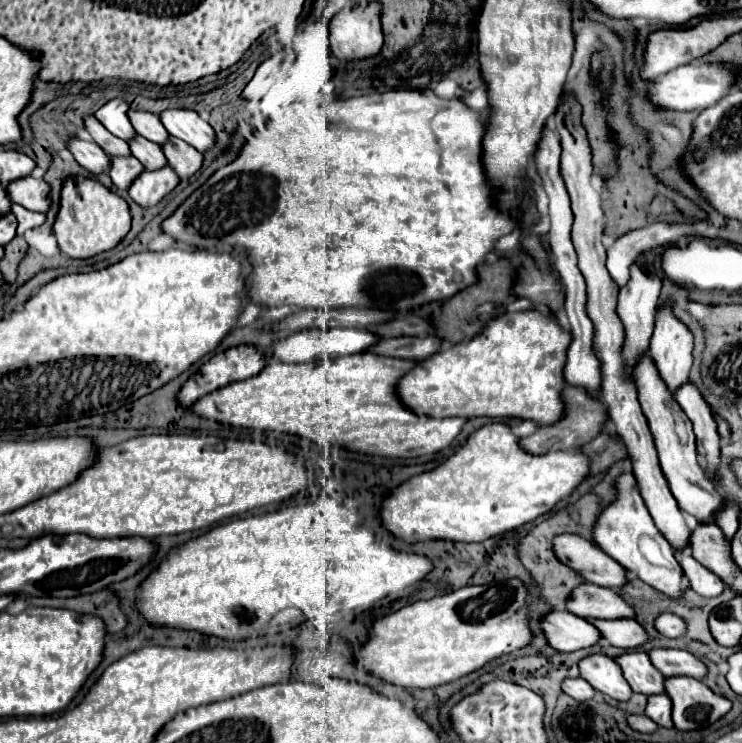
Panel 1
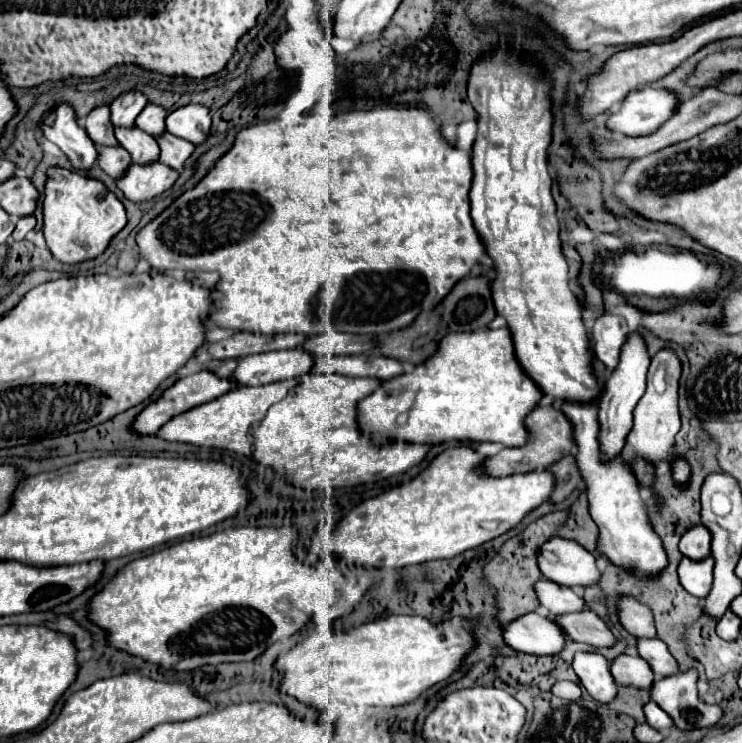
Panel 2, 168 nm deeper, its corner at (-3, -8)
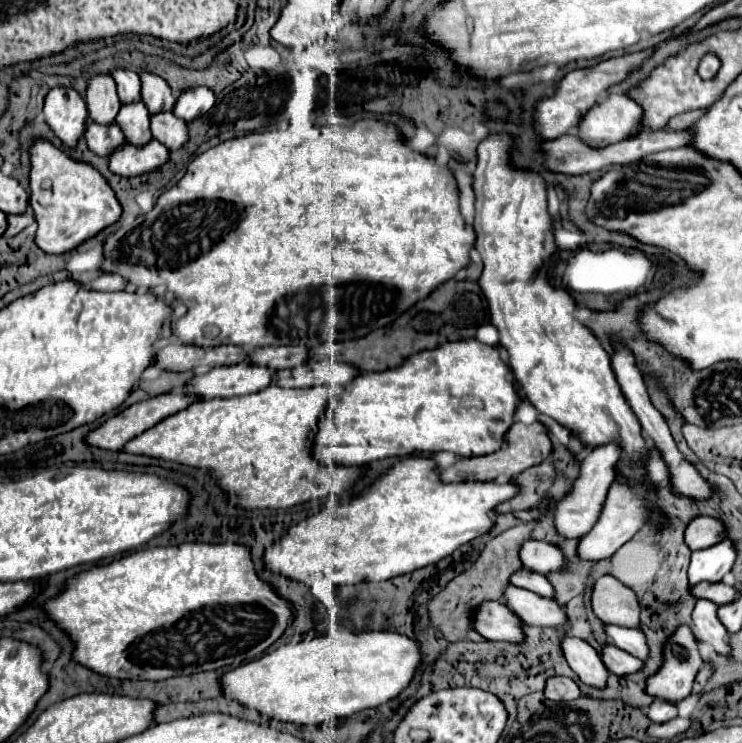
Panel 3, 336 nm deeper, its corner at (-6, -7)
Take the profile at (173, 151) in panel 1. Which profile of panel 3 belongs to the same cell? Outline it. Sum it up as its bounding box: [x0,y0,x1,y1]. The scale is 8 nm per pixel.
[150,113,188,151]

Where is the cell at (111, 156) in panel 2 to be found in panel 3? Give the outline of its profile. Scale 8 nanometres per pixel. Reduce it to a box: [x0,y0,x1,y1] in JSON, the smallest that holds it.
[86,123,126,159]

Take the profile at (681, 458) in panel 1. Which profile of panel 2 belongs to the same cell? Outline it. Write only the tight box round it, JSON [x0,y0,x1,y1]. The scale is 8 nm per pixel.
[673,460,691,484]

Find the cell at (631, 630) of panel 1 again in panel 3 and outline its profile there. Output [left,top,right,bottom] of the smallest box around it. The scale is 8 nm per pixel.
[506,585,568,627]

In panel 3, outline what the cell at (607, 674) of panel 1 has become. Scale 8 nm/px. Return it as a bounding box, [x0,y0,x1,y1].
[562,637,608,689]

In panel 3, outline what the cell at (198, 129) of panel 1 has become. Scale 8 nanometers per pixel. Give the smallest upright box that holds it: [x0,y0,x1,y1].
[174,87,214,123]

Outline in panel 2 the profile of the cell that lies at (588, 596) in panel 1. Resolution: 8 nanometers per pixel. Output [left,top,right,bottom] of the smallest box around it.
[535,580,585,618]

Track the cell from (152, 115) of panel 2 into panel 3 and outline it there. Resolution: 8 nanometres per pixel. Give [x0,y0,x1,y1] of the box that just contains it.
[140,73,176,115]

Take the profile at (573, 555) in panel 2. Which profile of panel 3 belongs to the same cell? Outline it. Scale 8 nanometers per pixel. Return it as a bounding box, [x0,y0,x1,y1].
[520,539,566,575]

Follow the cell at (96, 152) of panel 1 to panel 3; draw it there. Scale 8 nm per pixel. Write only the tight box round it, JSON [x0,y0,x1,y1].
[44,87,86,149]

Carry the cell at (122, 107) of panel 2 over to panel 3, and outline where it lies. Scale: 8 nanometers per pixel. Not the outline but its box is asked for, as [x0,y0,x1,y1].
[112,69,142,105]

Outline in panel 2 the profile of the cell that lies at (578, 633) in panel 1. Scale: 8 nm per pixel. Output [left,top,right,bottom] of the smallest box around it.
[503,612,565,656]

